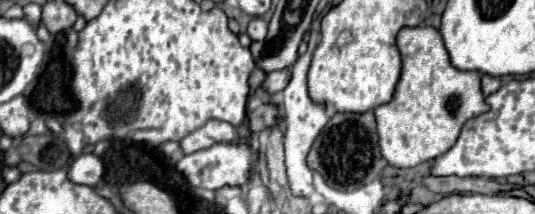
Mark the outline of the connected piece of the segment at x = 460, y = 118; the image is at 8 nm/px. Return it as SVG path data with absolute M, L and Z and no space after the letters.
M420 25L398 33L402 75L394 99L376 107L376 131L380 153L392 167L408 169L444 155L458 139L462 125L488 111L480 91L480 73L460 71L450 63L438 29Z

